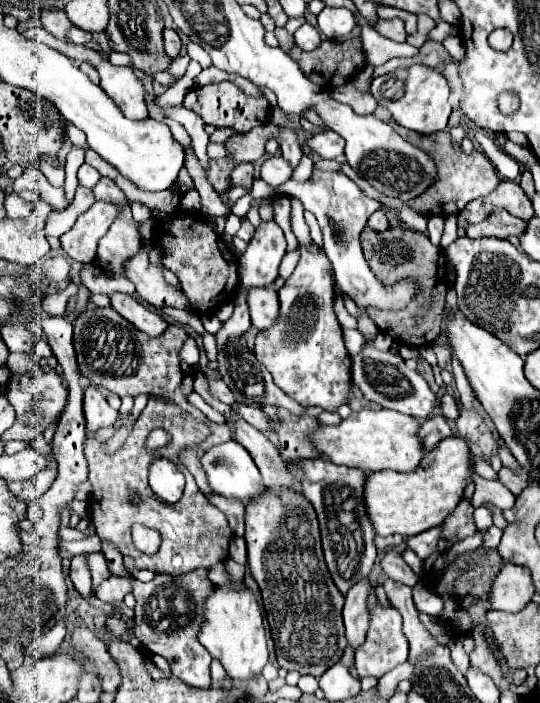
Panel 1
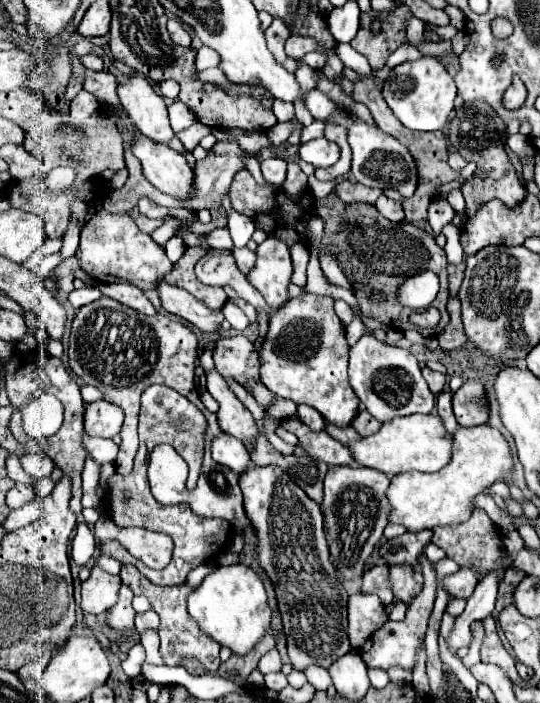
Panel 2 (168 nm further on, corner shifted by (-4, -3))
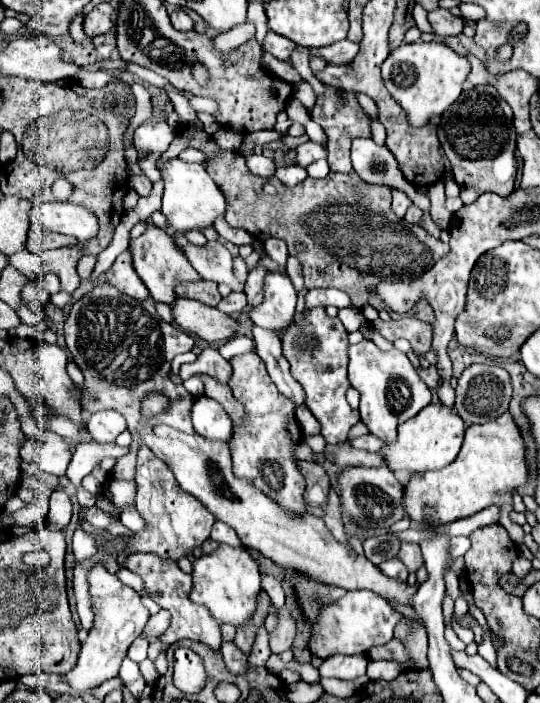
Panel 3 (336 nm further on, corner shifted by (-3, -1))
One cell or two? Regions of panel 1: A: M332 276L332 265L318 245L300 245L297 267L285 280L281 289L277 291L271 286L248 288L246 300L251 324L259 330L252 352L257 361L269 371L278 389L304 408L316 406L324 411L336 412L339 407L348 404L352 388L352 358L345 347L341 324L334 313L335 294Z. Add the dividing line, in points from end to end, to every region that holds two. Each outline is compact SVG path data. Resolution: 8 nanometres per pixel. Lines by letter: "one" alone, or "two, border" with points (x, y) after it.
A: two, border (278, 291), (278, 314), (267, 328), (259, 331)

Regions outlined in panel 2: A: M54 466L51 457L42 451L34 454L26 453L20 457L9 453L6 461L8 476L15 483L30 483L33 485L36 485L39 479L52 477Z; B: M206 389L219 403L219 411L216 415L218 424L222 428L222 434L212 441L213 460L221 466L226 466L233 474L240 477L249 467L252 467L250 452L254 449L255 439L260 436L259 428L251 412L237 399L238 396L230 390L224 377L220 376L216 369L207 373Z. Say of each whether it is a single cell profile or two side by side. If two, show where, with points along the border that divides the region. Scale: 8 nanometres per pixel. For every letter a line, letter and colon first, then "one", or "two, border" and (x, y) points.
A: two, border (20, 457), (19, 463), (21, 466), (37, 481)
B: two, border (222, 433), (225, 432), (233, 435), (249, 453)

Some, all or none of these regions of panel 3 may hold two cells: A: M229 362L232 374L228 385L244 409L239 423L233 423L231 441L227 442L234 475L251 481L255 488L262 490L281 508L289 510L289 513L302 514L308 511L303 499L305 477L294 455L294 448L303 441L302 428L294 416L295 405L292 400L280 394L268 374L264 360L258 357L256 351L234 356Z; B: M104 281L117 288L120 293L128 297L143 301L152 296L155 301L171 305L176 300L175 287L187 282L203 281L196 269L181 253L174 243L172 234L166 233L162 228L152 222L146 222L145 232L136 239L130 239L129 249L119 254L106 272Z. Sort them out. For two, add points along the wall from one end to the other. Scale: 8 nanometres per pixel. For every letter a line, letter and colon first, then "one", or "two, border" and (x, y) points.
A: one
B: two, border (130, 249), (133, 268), (150, 295)

